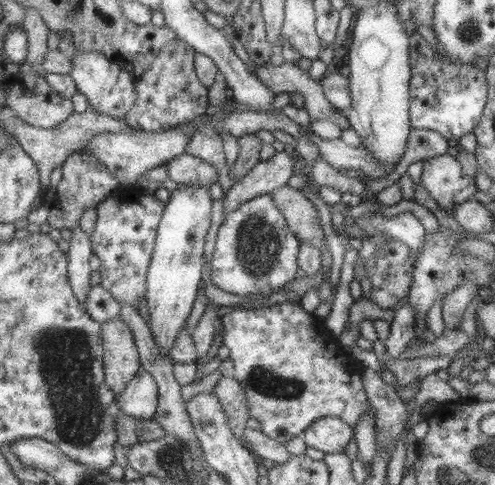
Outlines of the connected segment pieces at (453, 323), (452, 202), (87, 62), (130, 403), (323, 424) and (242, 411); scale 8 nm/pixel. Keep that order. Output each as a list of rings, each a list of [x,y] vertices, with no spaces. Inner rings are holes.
[[[475,282],[461,283],[443,295],[441,315],[445,330],[458,330],[462,315],[469,301],[477,298],[478,285]]]
[[[445,153],[421,161],[420,183],[441,209],[452,214],[457,203],[473,198],[474,180],[465,176],[455,157]]]
[[[70,48],[70,50],[73,52],[73,71],[70,75],[73,77],[78,92],[83,94],[89,103],[87,110],[113,118],[125,118],[128,111],[136,105],[135,78],[121,69],[117,63],[105,58],[103,53],[79,51],[75,48]]]
[[[140,368],[136,375],[115,401],[119,412],[125,416],[147,420],[157,410],[158,391],[153,378],[145,370]]]
[[[335,416],[317,418],[301,434],[303,443],[307,447],[324,454],[342,452],[353,436],[353,427]]]
[[[222,375],[217,380],[215,388],[212,389],[212,393],[215,394],[215,398],[219,400],[223,408],[223,414],[225,414],[225,420],[229,424],[232,436],[240,440],[246,428],[245,422],[250,417],[243,389],[231,376]]]

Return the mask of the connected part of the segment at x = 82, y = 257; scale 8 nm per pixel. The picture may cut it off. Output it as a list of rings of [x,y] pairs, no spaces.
[[[75,225],[70,240],[70,249],[68,251],[69,258],[69,282],[73,285],[73,295],[75,299],[84,306],[87,291],[89,291],[89,258],[93,254],[90,238],[79,225]]]

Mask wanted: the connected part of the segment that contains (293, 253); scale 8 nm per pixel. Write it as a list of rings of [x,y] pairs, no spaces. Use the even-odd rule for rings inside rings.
[[[262,194],[229,211],[219,225],[210,259],[209,280],[229,294],[269,294],[283,288],[299,274],[297,252],[298,238],[289,230],[285,217],[277,210],[271,196]]]

